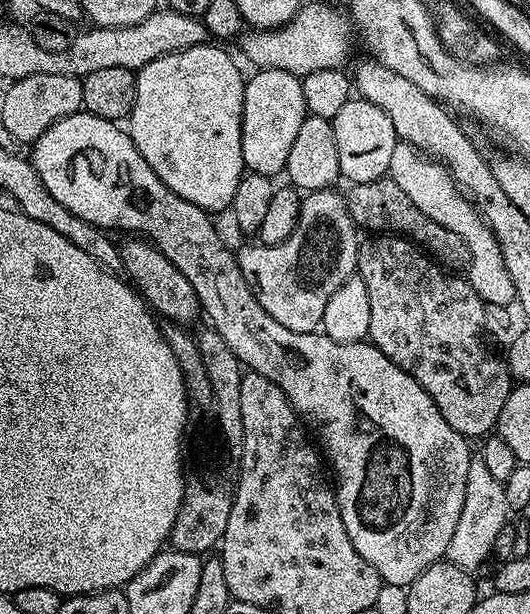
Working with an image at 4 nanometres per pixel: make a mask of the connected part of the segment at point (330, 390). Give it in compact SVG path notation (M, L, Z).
M86 112L65 116L61 120L57 120L57 124L53 124L47 129L30 147L31 167L37 172L37 176L41 176L41 184L45 184L45 188L49 188L49 196L53 196L53 200L58 200L60 204L65 204L65 208L69 208L69 212L73 212L73 216L81 216L81 220L89 220L89 224L99 226L108 232L131 230L127 232L154 242L158 250L165 252L165 256L169 256L170 262L185 275L185 280L189 280L189 284L193 284L193 292L197 292L197 300L202 313L205 318L207 314L208 320L211 321L208 323L219 333L221 340L225 340L225 344L229 344L233 356L237 356L237 360L250 373L265 376L265 380L273 380L273 384L277 384L277 388L281 388L281 392L287 394L287 399L291 401L291 407L295 409L296 415L302 421L304 418L315 429L314 437L317 442L317 437L319 437L318 445L321 447L330 469L331 466L335 469L333 482L337 487L341 520L345 520L345 532L349 532L349 536L353 540L353 548L357 548L357 552L361 552L361 556L365 556L365 560L369 560L369 564L373 564L373 568L377 568L377 572L384 582L398 586L410 586L417 576L421 576L421 572L425 572L433 563L440 561L449 548L449 540L452 539L453 530L457 525L457 520L460 519L462 505L465 501L466 476L473 459L473 450L467 447L470 446L468 439L453 428L449 428L445 416L441 416L441 412L437 412L437 404L433 404L433 400L427 395L425 388L421 388L421 384L417 384L417 380L413 380L413 376L409 376L404 370L397 368L397 364L393 364L393 360L389 360L389 356L385 356L376 346L372 346L370 341L341 344L337 340L329 340L329 336L322 332L314 334L289 332L289 328L285 328L285 324L277 324L277 320L273 320L273 316L269 316L269 312L265 312L265 308L261 308L261 304L249 288L245 276L241 276L236 251L230 250L223 243L218 228L211 223L212 215L208 211L197 208L197 204L189 204L189 200L181 200L181 196L177 196L177 192L169 189L161 180L161 176L157 176L157 172L153 172L153 168L149 168L145 156L141 156L141 152L137 152L137 144L133 144L130 133L124 127L122 130L121 127L122 125L111 122L107 118Z

